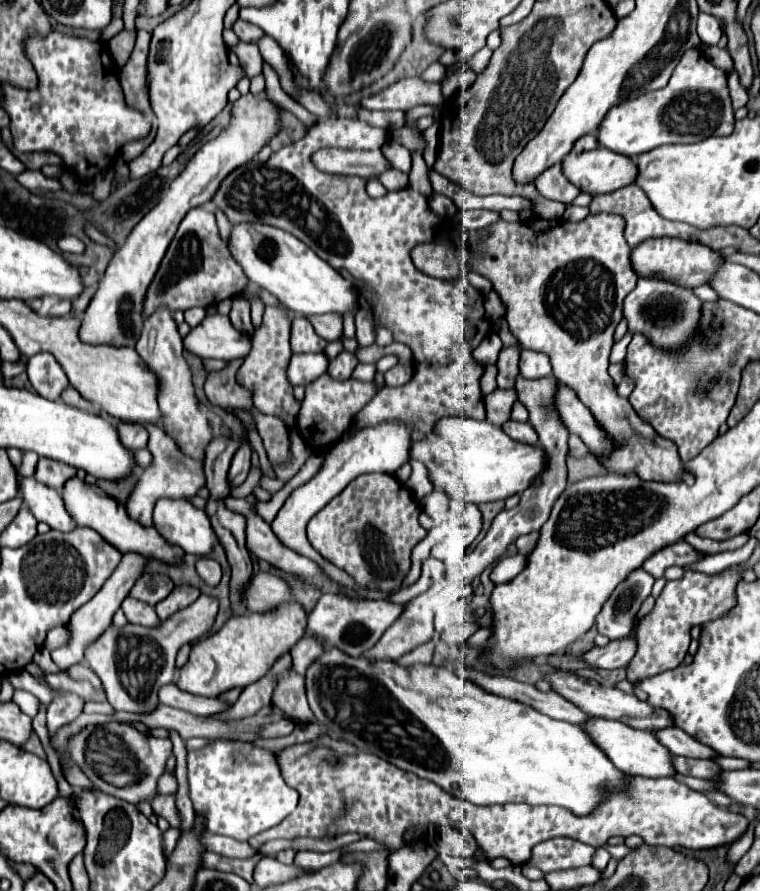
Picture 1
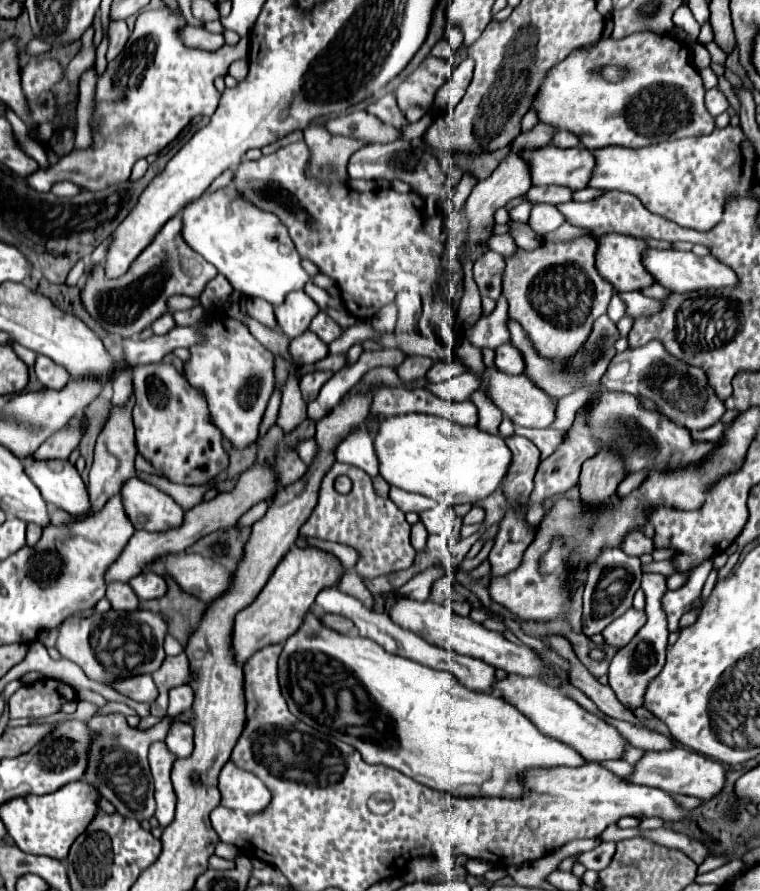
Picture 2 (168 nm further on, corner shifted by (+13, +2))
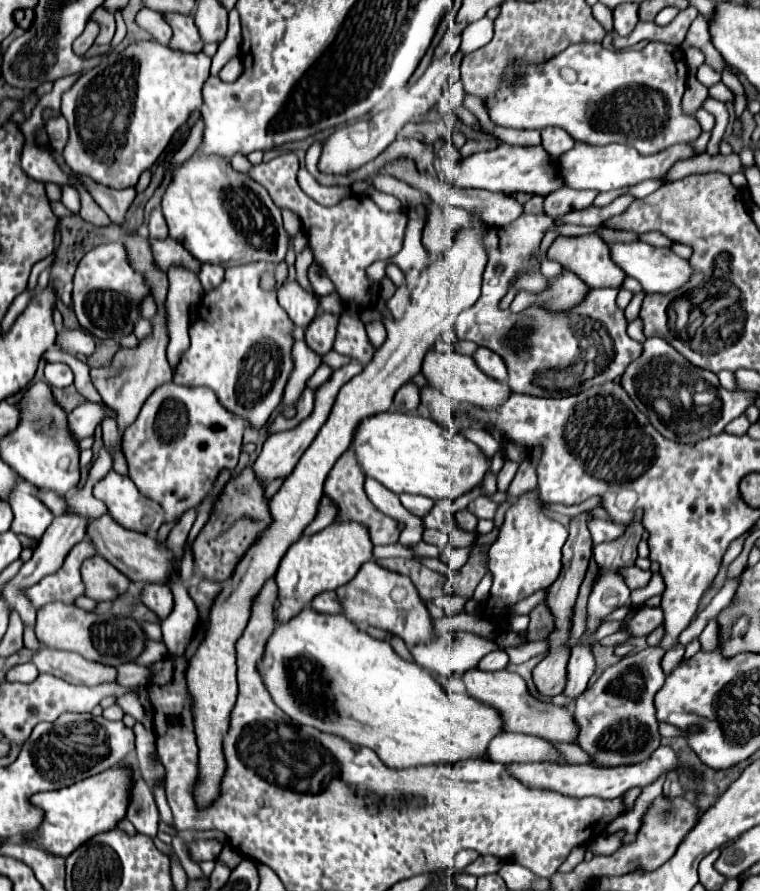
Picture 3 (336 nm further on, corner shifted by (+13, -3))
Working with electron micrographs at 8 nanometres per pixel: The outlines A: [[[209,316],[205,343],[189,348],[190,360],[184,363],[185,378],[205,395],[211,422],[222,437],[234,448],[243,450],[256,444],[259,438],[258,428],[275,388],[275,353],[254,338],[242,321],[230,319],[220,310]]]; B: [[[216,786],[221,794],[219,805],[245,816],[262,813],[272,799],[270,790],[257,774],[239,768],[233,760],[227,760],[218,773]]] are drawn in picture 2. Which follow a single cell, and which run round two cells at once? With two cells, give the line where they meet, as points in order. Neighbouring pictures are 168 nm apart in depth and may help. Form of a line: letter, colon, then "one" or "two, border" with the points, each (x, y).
A: one
B: one

